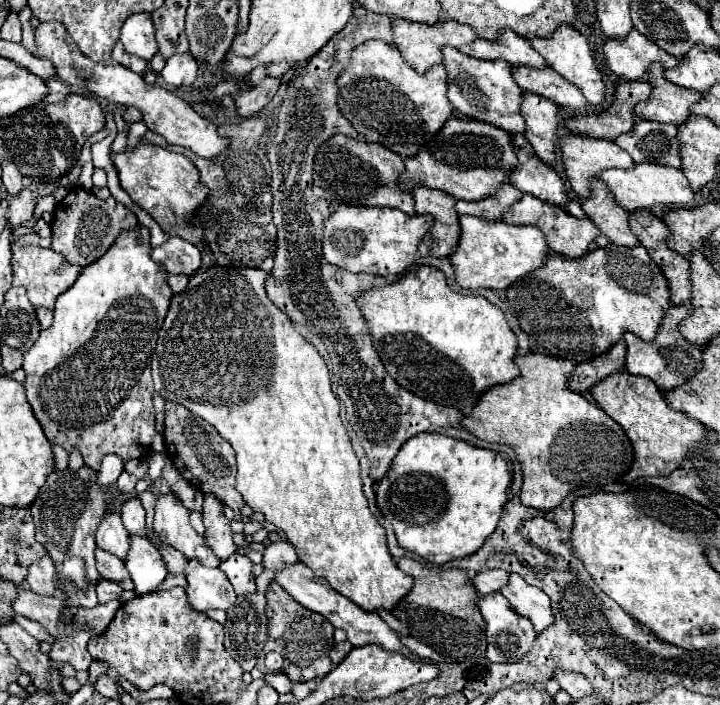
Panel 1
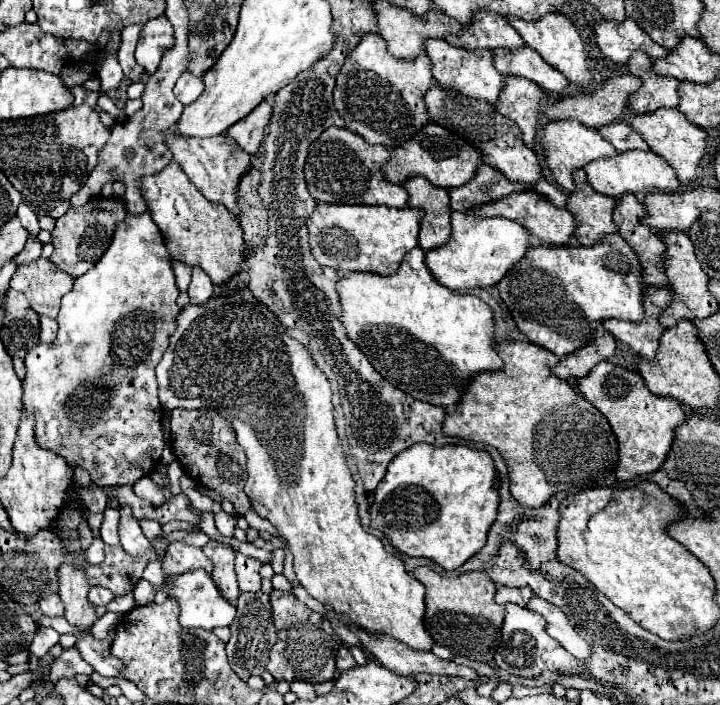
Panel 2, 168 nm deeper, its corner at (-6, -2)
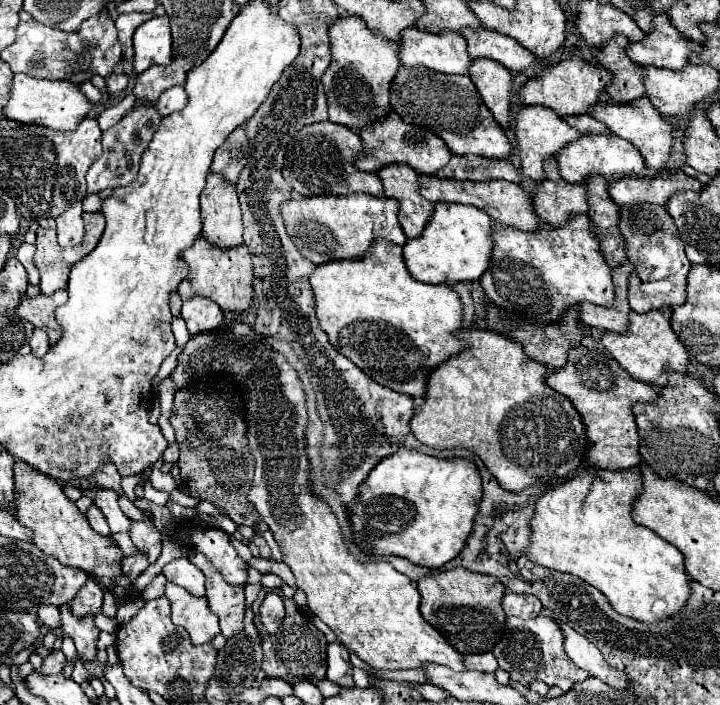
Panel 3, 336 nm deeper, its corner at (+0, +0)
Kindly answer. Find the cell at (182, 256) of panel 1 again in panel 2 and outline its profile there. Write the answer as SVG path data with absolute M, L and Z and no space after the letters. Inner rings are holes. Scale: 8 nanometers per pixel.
M192 269L192 283L188 287L188 297L192 305L204 305L214 295L214 287L210 277L204 277L202 269Z

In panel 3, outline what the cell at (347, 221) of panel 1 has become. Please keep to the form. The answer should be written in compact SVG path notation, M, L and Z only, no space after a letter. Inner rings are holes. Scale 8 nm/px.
M366 193L346 197L298 197L282 203L286 231L298 251L314 265L324 265L342 259L362 259L370 253L372 241L386 239L396 245L406 243L406 235L398 221L396 199L372 197Z

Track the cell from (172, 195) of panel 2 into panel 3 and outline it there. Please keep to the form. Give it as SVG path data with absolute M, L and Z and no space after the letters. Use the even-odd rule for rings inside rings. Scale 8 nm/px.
M198 235L192 247L182 253L182 261L188 265L190 273L178 287L182 299L192 295L204 295L218 303L222 309L244 311L252 303L252 259L246 245L240 247L216 247Z

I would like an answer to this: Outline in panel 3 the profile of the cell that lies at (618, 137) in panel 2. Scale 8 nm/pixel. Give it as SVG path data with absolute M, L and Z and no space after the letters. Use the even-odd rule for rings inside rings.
M576 115L576 117L568 117L566 121L568 121L568 125L576 127L580 133L590 133L590 135L602 135L602 133L608 135L610 133L606 129L606 125L596 121L592 115Z

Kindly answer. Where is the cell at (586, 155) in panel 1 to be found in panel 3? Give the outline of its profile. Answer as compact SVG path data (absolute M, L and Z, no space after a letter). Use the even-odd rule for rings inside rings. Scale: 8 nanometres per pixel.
M534 105L534 107L524 107L520 111L520 115L516 117L516 139L518 139L520 159L522 159L522 173L536 181L542 181L542 179L546 179L546 175L544 175L546 159L556 157L560 149L564 149L568 143L580 139L580 131L576 131L574 127L564 123L564 119L558 117L552 109Z

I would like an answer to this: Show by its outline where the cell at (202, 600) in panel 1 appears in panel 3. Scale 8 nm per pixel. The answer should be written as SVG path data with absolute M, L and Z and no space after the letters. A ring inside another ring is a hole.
M170 581L166 583L164 597L172 605L172 623L184 627L194 645L208 643L220 633L218 617L210 611L206 597L196 597Z

